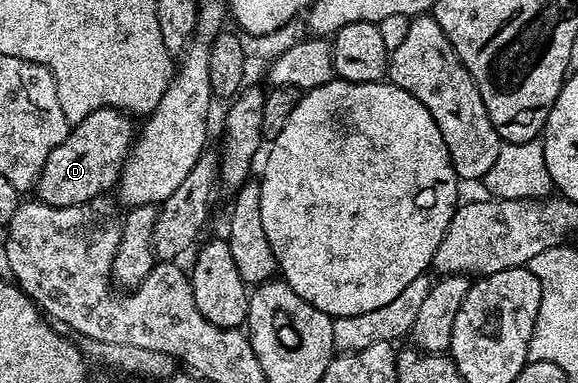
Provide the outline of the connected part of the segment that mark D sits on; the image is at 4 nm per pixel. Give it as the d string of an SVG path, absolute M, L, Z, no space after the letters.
M98 109L68 132L66 139L45 159L41 175L35 181L34 196L53 207L77 207L94 202L102 189L116 184L123 163L133 144L132 118L118 109Z

